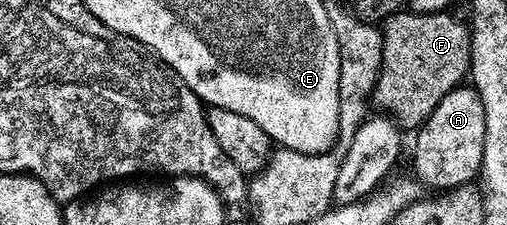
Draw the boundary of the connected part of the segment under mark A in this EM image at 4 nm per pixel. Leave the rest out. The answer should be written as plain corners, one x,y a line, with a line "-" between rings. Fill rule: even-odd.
470,85
452,88
426,118
426,122
417,128
413,174
423,184
426,182
430,187
444,187
443,189
474,183
482,169
485,132
484,101
480,101
478,92

